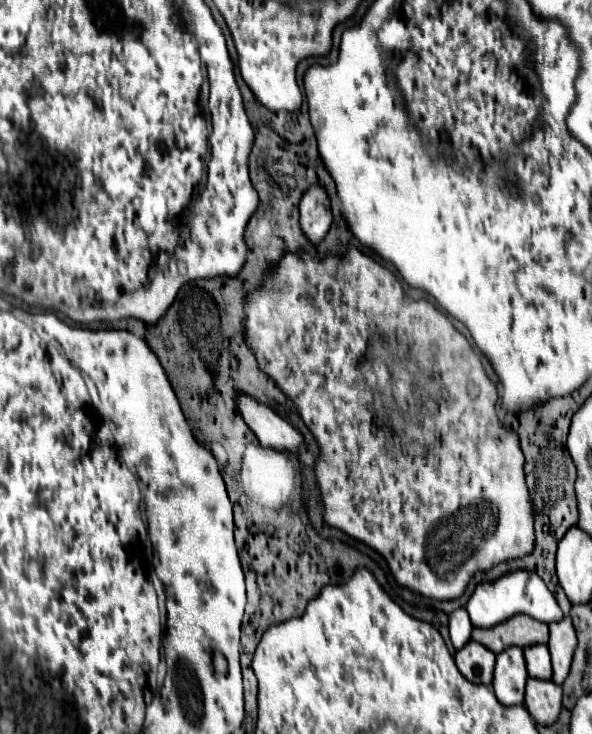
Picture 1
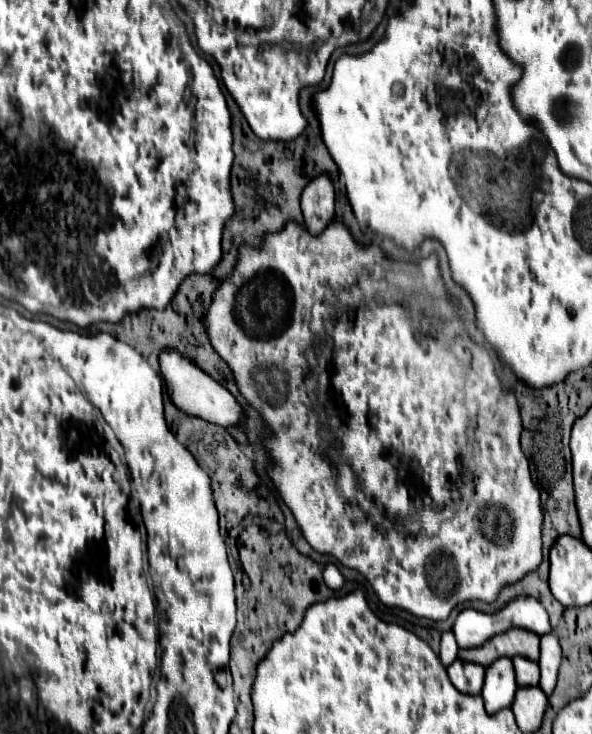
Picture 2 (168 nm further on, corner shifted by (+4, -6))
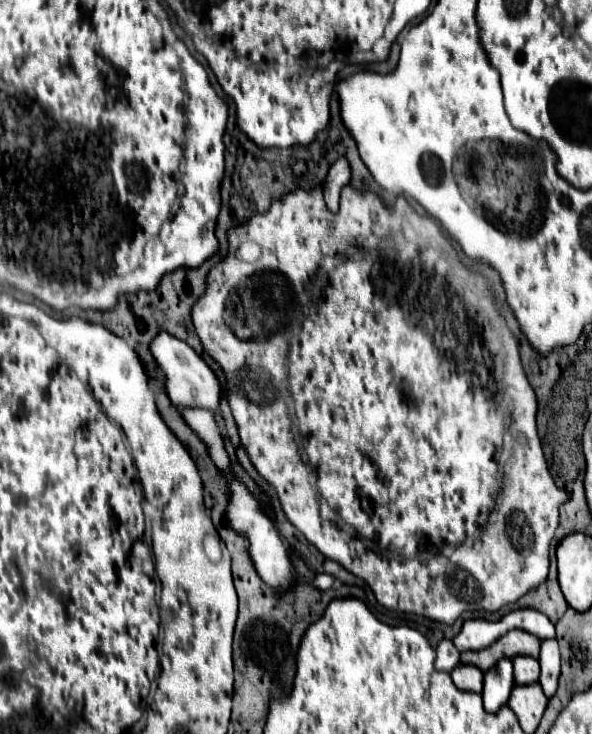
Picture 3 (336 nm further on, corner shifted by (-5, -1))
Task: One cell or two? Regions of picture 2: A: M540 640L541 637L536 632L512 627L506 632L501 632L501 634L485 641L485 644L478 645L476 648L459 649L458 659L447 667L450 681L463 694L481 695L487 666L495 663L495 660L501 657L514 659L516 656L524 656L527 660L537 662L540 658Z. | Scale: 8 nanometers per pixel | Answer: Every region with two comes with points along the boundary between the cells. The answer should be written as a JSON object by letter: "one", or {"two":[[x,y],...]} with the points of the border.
{"A":{"two":[[458,659],[474,661],[485,667]]}}

